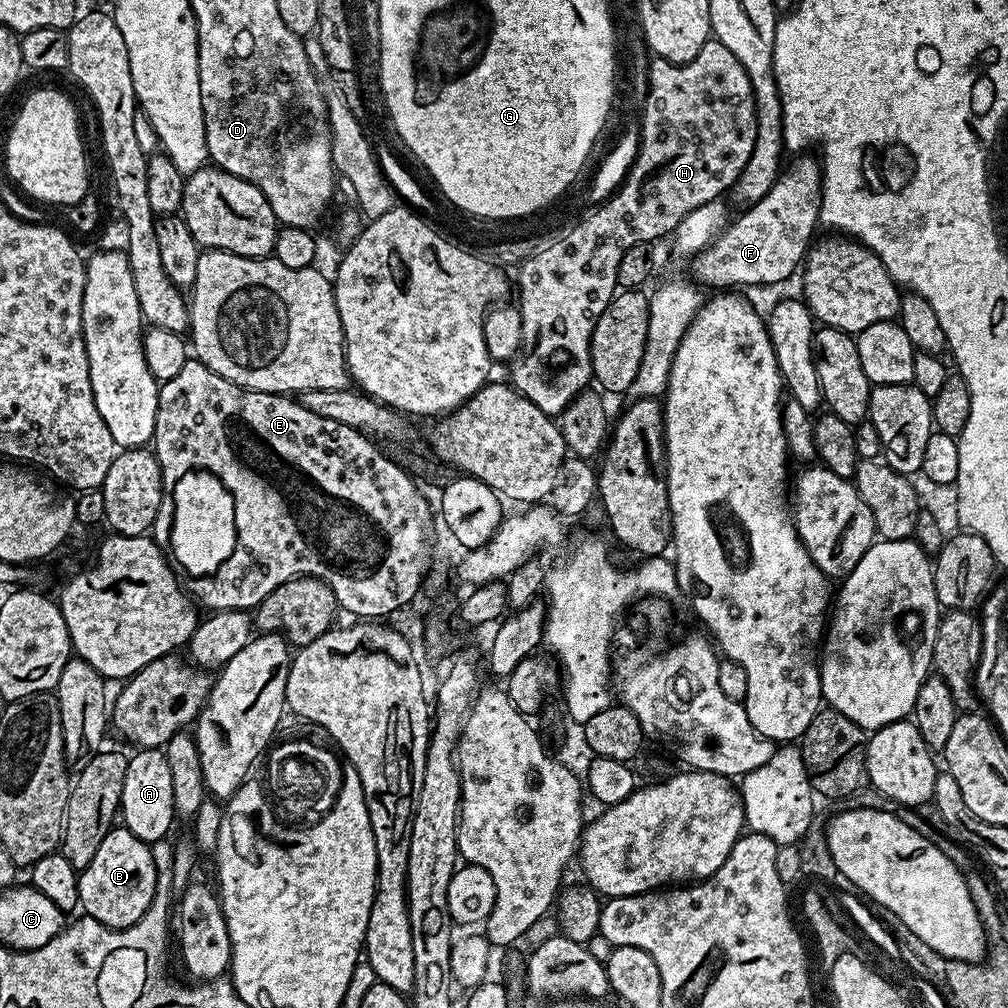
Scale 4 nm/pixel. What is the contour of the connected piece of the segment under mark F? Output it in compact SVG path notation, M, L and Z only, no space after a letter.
M804 154L799 157L800 160L797 164L792 164L783 169L780 173L780 177L776 180L776 185L772 187L767 194L765 194L757 204L745 207L743 209L744 214L738 219L733 219L725 229L720 233L719 236L715 238L707 247L703 249L700 253L697 253L691 261L692 273L691 277L701 285L708 284L710 286L716 287L716 290L728 290L730 286L768 286L770 284L778 284L786 279L788 279L796 270L801 267L803 260L807 257L809 249L813 241L813 234L815 228L818 228L820 219L820 194L822 191L822 164L819 159L816 160L809 154Z

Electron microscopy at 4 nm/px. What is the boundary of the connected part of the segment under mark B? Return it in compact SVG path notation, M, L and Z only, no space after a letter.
M113 826L102 838L94 862L79 873L80 902L83 915L94 918L107 928L129 928L146 914L156 893L156 867L149 845L142 838L134 838L123 826Z

